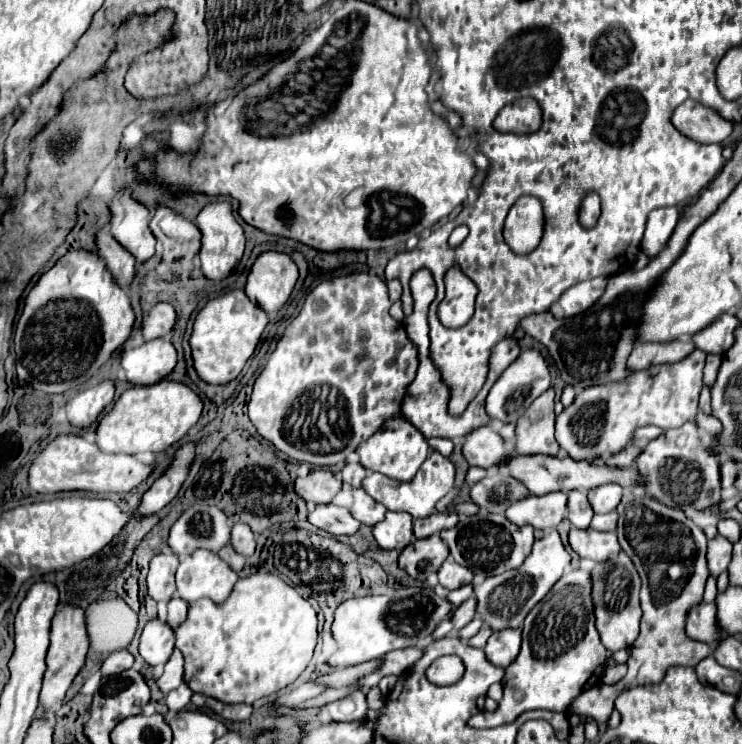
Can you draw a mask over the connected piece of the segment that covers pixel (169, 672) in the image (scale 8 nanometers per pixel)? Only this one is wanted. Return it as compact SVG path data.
M175 648L163 668L163 674L157 678L157 684L163 690L163 694L167 694L173 688L177 688L177 684L181 684L181 682L183 682L183 656Z

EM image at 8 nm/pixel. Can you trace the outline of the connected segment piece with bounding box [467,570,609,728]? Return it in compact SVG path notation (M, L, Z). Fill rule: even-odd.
M567 570L563 578L551 588L549 596L529 612L523 628L523 646L517 660L505 670L503 700L495 712L481 711L467 724L471 728L495 728L511 724L527 710L567 712L569 702L603 676L607 648L599 640L595 628L589 572ZM593 674L597 678L593 680Z

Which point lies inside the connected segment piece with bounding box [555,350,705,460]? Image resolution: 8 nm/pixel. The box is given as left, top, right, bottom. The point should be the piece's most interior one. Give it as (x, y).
(602, 419)

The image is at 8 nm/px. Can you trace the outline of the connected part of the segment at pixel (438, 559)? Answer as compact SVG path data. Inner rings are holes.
M429 536L425 540L413 538L399 554L399 566L415 580L427 580L431 572L437 572L439 566L447 560L449 548L439 536Z

